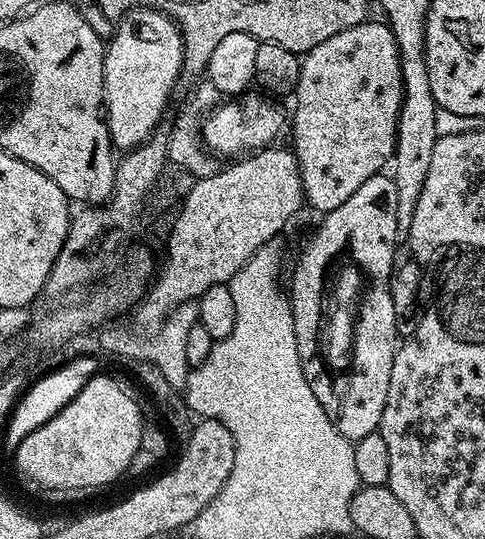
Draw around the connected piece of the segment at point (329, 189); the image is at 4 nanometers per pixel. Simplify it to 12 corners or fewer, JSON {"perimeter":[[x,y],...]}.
{"perimeter":[[367,19],[301,57],[291,147],[327,214],[397,144],[401,60]]}

